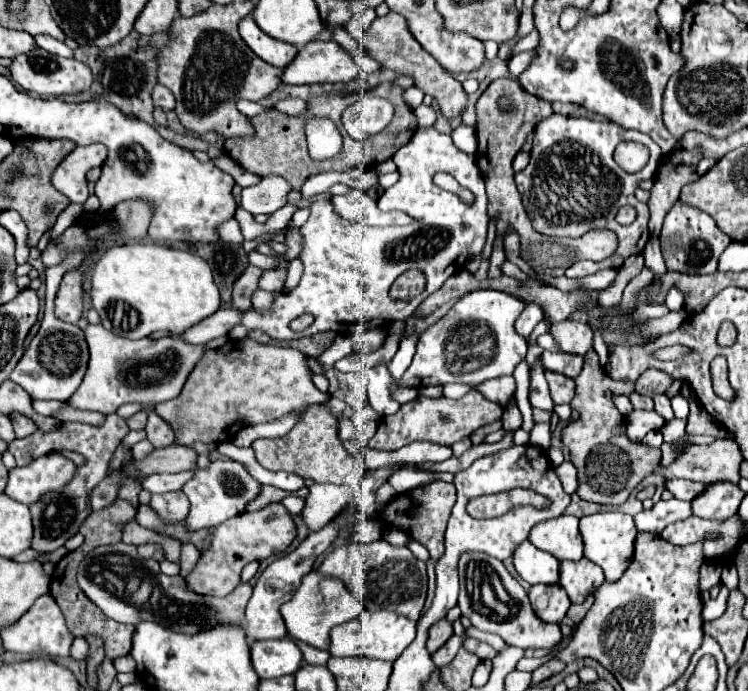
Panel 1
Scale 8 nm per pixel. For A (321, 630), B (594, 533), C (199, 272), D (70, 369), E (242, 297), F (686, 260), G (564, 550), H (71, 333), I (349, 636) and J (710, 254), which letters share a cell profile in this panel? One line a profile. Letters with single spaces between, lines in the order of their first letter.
A
B
C
D H
E
F J
G
I

